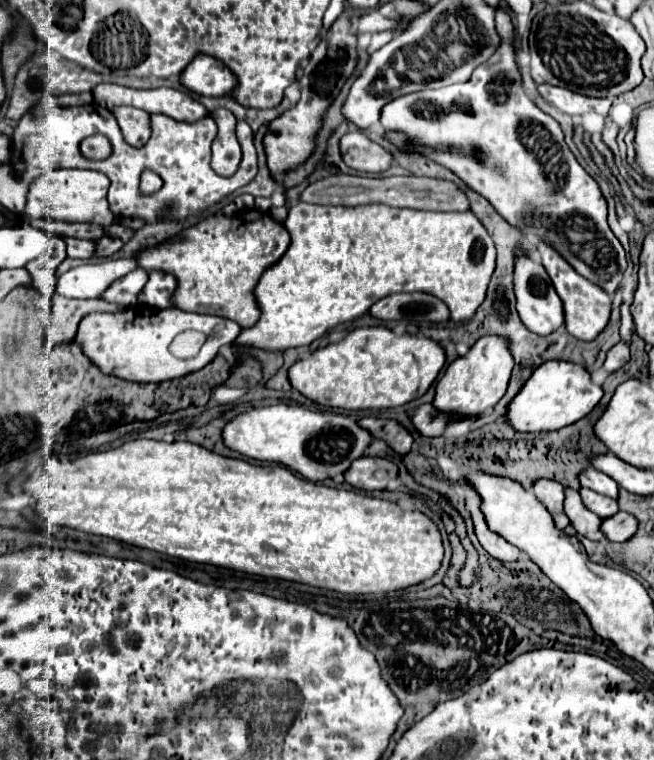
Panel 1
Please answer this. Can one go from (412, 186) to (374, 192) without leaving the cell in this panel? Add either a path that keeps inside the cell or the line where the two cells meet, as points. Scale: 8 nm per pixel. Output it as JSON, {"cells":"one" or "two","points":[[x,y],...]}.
{"cells":"one","points":[[383,186]]}

